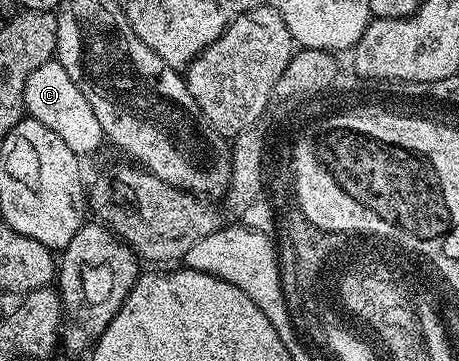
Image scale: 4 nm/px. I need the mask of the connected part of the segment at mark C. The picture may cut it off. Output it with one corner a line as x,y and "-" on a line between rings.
56,60
39,64
39,68
35,68
27,78
25,112
28,117
39,120
39,124
47,124
47,128
51,128
51,132
55,132
55,136
59,136
59,140
63,140
63,144
67,144
67,148
71,148
71,152
78,156
95,153
101,142
106,141
103,128
99,128
99,119
95,117
91,104
87,104
87,96
79,92
75,80
67,76

